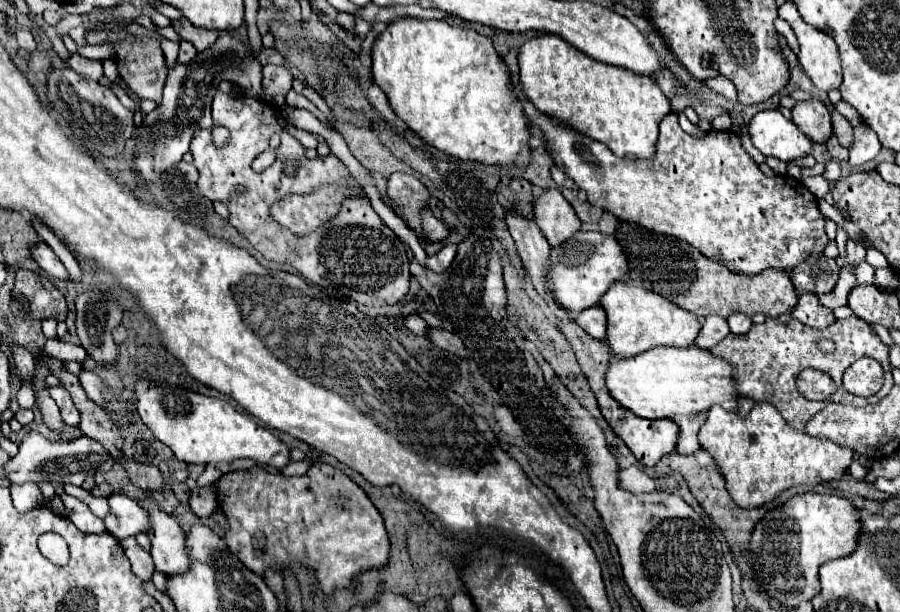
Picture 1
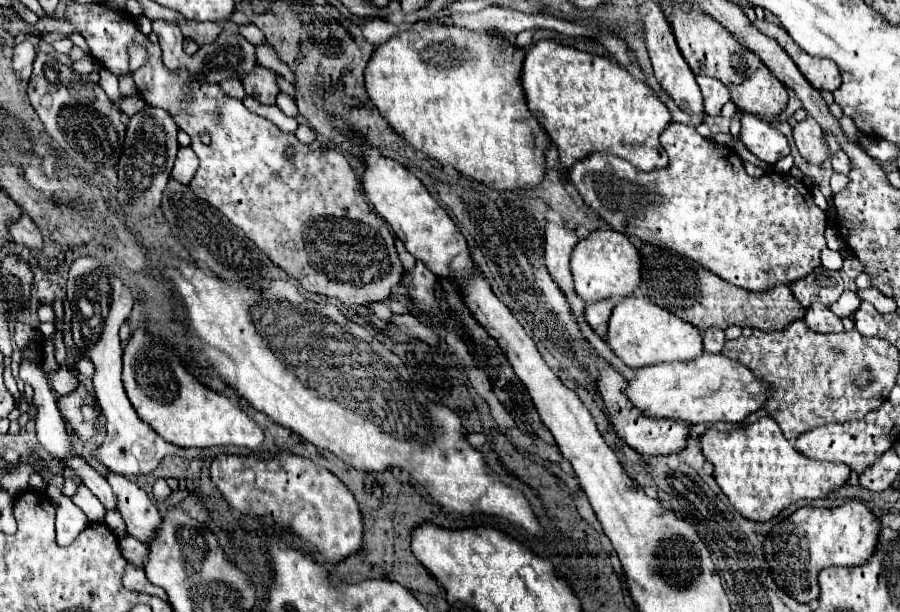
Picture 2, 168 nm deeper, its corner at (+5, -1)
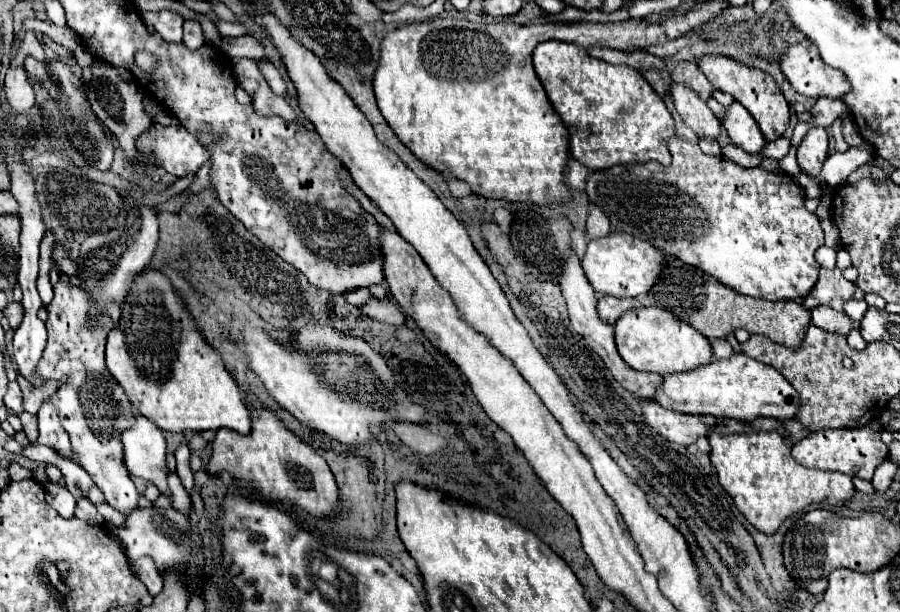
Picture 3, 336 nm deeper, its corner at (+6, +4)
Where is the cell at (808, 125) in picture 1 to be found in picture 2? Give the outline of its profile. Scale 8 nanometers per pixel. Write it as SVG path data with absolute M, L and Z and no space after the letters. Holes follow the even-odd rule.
M808 115L806 119L796 121L796 125L792 127L792 133L794 133L794 141L796 141L798 151L810 163L822 163L828 157L828 147L826 147L826 141L824 141L824 133L818 127L814 117Z

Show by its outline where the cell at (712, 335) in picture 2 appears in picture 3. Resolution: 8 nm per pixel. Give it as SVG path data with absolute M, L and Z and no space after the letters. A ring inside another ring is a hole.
M717 338L717 340L711 340L711 346L713 346L713 354L715 358L729 358L733 354L733 348L731 344L725 340L725 338Z

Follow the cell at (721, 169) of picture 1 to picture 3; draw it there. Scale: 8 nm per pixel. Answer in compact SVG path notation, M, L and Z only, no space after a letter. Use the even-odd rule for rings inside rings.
M675 136L671 138L669 142L669 152L673 156L673 162L671 166L661 166L659 162L645 162L645 164L623 164L623 166L613 166L613 168L607 168L607 170L597 170L589 176L587 180L587 196L609 216L611 220L611 226L615 230L623 230L627 234L633 234L645 242L651 242L655 248L659 248L661 252L673 256L673 258L679 258L683 260L685 264L689 266L695 266L699 270L703 270L705 274L713 276L715 280L719 280L721 284L729 286L731 290L739 292L739 294L745 294L745 296L753 296L753 298L765 298L765 300L771 300L771 302L779 302L779 300L793 300L793 302L801 302L803 298L809 296L809 292L813 290L817 278L819 278L819 264L817 260L813 258L815 250L819 246L823 246L823 230L821 230L821 224L819 224L819 218L815 214L809 214L803 206L805 202L805 194L803 190L793 182L793 178L789 174L771 174L767 172L765 168L753 168L753 170L747 170L747 168L741 168L737 164L733 164L731 160L723 158L723 156L707 156L699 150L697 144L689 144L687 140L683 140L681 136Z

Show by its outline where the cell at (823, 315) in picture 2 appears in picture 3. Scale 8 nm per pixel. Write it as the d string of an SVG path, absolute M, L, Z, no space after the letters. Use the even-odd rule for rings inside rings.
M819 306L817 310L811 310L811 316L813 316L811 322L827 332L839 332L847 336L853 330L851 318L845 312L837 312L837 310L829 310L827 306Z

